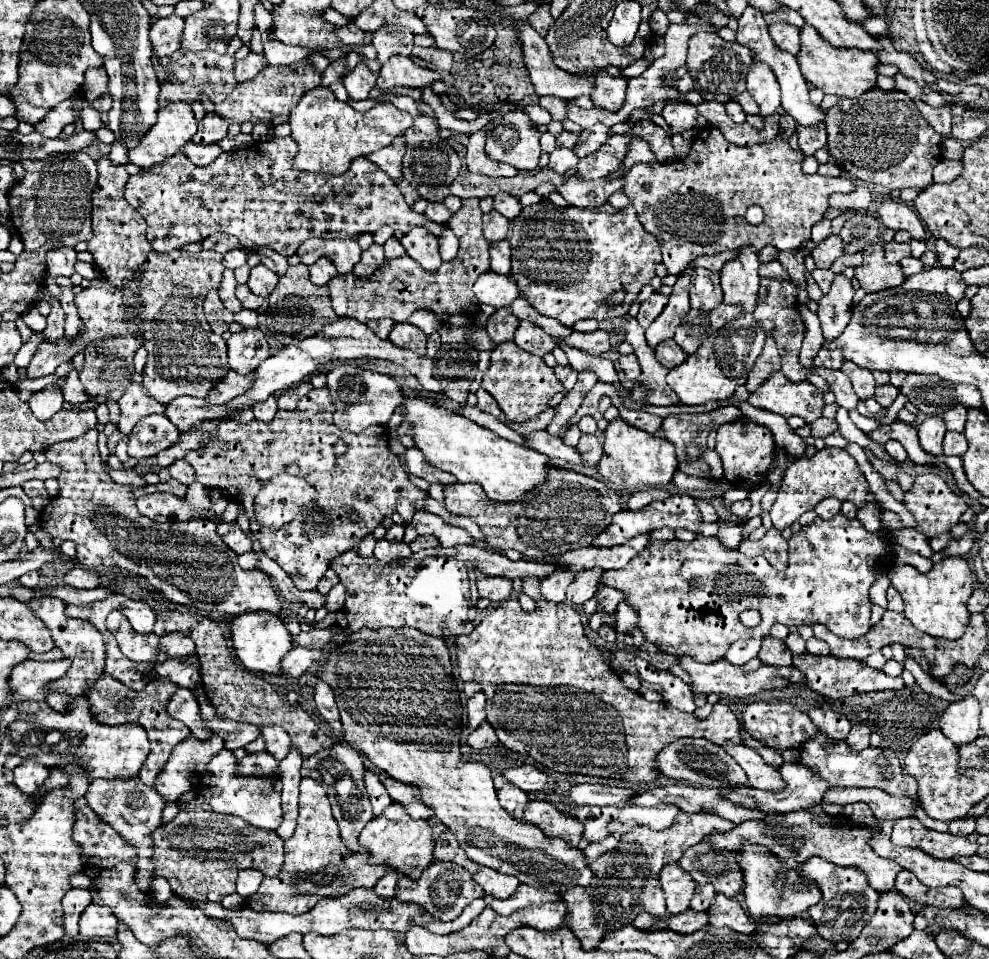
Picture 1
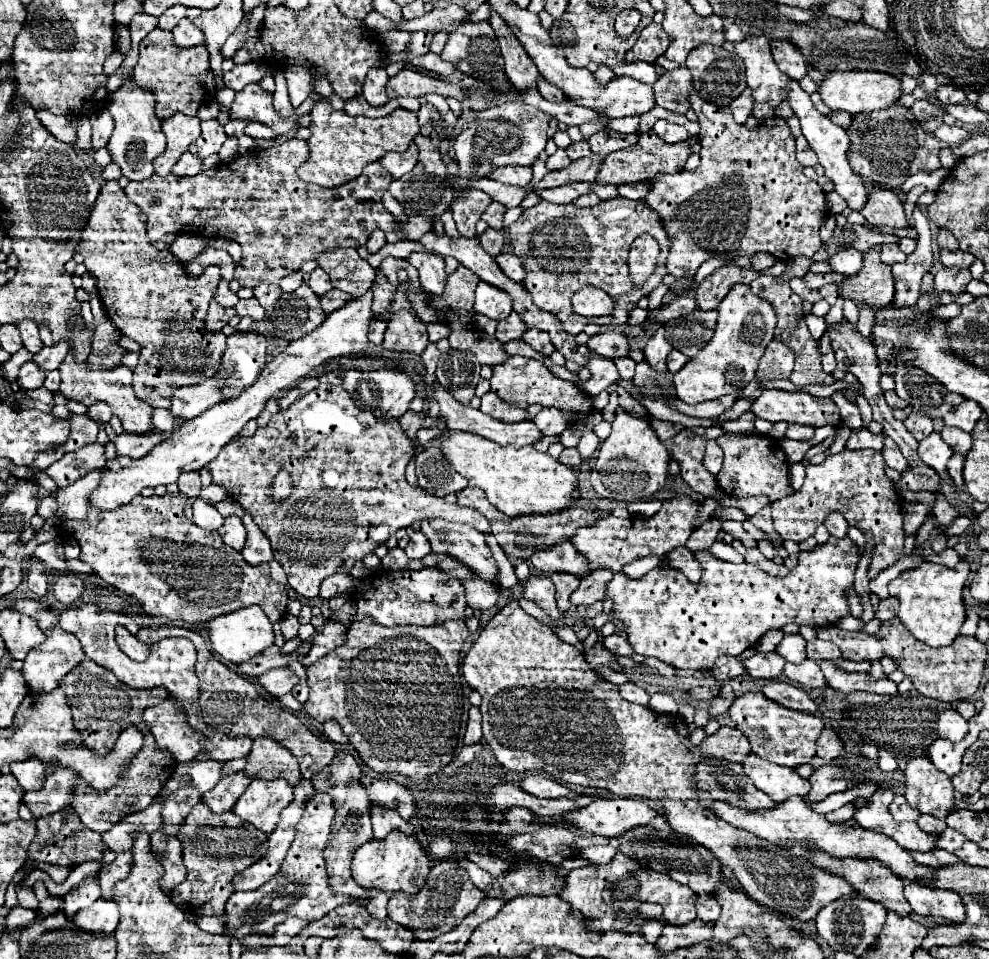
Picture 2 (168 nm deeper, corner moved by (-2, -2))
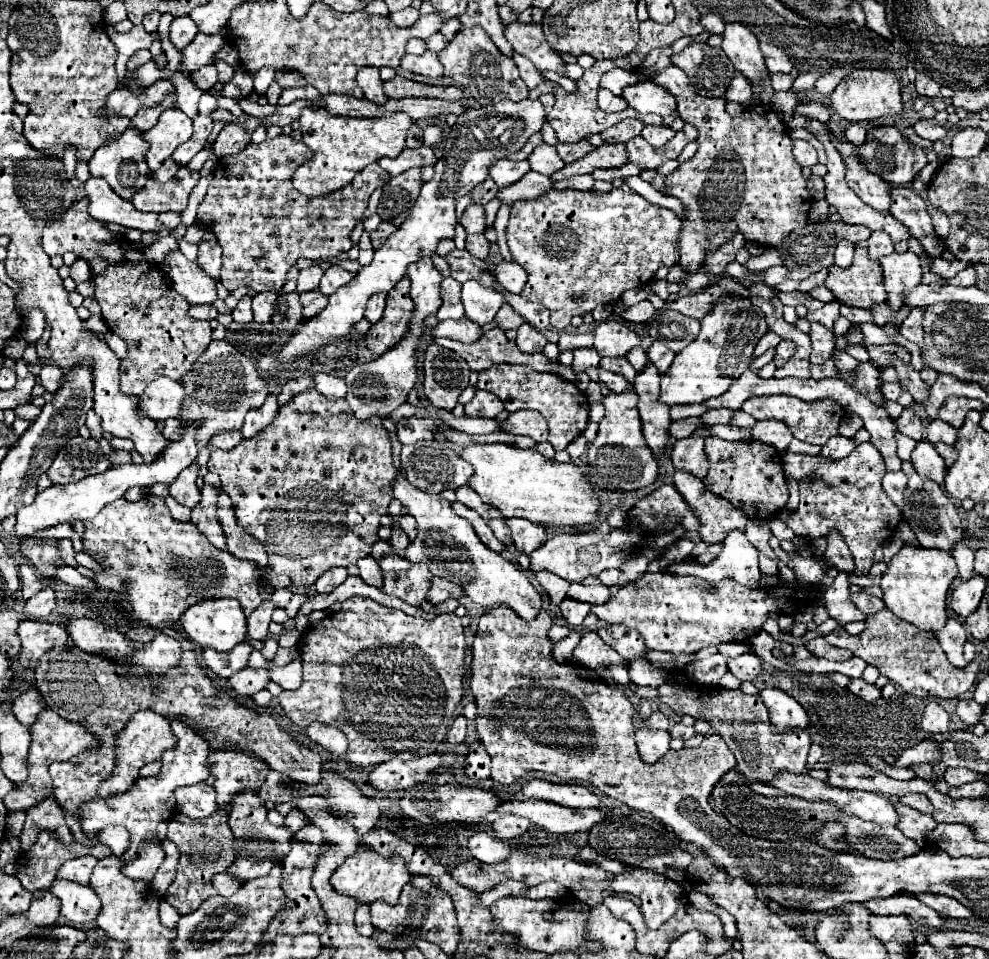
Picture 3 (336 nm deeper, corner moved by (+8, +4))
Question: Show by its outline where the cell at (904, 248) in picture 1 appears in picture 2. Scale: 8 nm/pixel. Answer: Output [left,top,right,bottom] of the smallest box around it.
[880,244,906,264]

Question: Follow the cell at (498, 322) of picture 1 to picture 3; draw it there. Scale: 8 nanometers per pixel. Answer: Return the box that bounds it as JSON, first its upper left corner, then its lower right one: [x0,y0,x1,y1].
[496,304,524,330]

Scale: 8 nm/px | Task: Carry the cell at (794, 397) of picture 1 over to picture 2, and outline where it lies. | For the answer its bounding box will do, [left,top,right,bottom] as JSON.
[752,390,840,426]

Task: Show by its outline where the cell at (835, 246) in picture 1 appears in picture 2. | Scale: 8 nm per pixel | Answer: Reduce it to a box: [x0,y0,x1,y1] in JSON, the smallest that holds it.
[828,248,862,276]

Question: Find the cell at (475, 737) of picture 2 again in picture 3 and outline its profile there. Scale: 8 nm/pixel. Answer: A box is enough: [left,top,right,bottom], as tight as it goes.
[448,716,466,744]

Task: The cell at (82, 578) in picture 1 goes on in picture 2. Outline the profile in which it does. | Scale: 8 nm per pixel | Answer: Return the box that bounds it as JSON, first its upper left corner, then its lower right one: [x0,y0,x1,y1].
[54,574,84,606]

